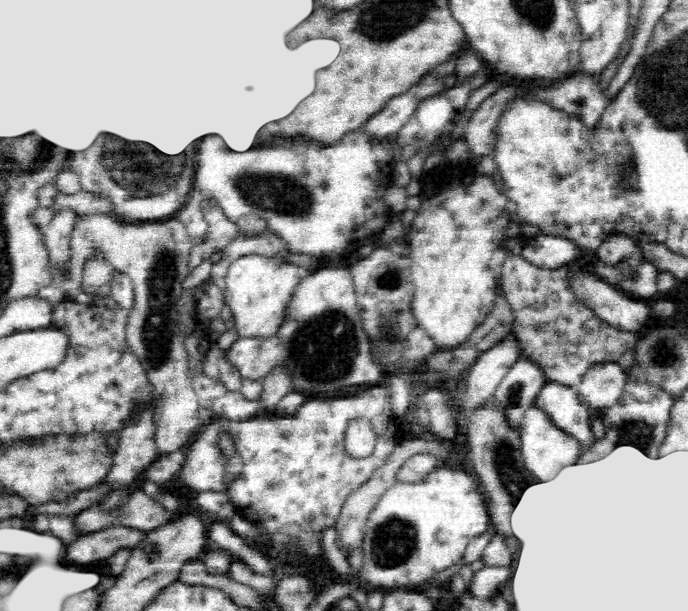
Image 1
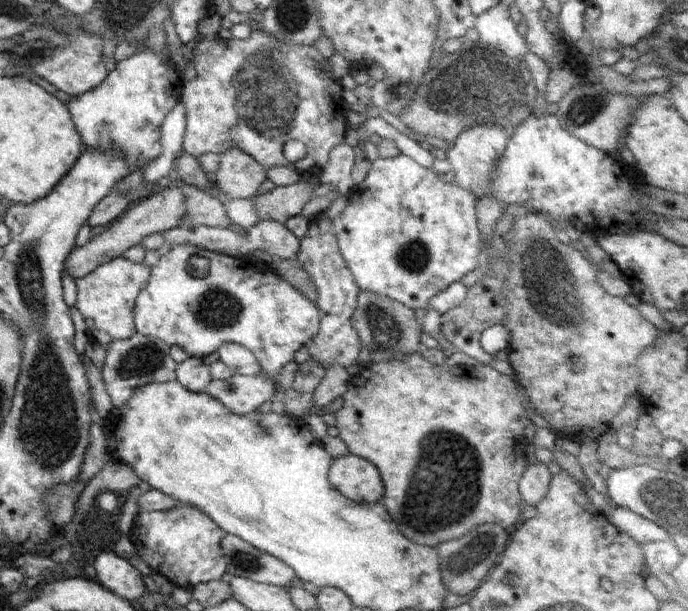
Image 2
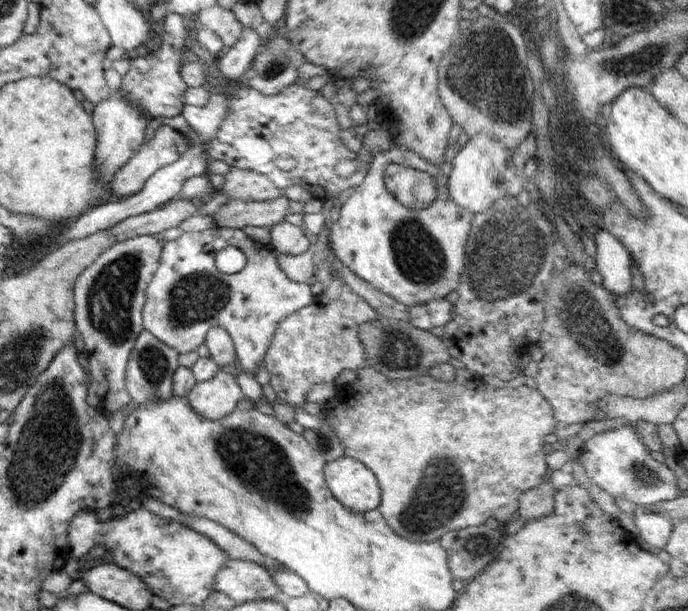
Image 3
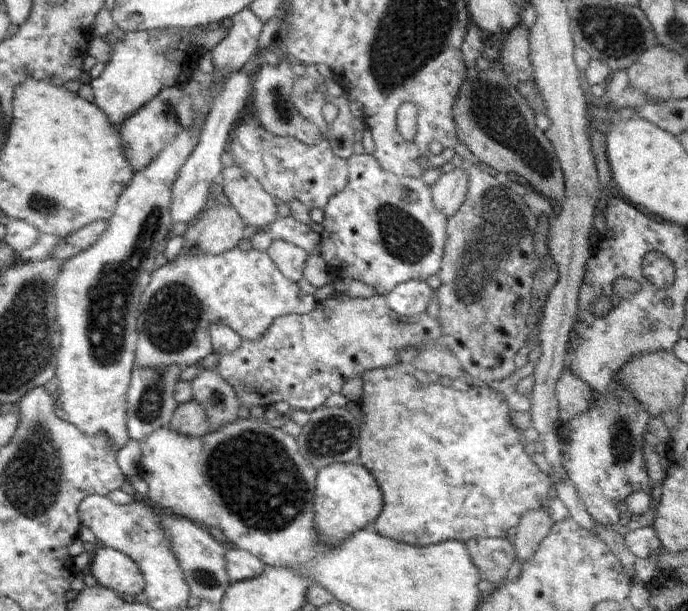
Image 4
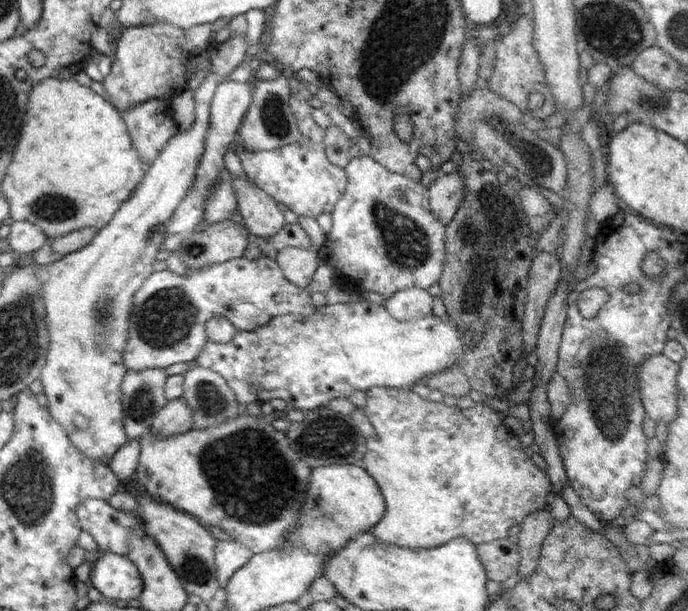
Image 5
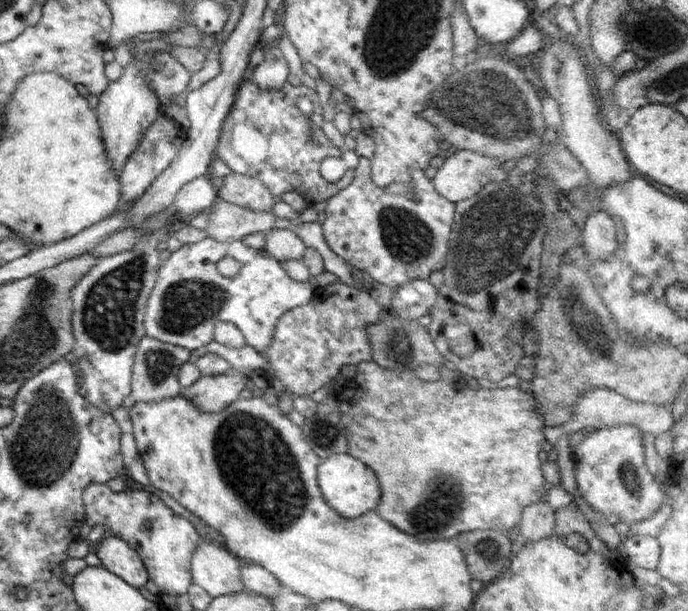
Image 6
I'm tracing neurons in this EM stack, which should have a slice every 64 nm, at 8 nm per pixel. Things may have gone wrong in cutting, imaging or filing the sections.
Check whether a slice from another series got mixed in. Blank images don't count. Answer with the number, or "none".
1

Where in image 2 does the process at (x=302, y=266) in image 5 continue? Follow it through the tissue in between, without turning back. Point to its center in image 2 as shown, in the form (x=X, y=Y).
(x=278, y=241)

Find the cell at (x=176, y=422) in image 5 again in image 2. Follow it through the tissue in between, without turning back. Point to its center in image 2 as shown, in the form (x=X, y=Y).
(x=242, y=394)

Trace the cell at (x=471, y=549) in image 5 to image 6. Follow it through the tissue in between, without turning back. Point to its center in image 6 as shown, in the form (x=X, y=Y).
(x=252, y=475)

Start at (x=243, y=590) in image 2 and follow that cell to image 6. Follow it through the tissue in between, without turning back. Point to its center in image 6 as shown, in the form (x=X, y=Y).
(x=213, y=568)

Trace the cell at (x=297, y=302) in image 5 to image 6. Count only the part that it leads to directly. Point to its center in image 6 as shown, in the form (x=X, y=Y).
(x=190, y=298)

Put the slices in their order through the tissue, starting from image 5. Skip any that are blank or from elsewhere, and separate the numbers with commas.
5, 4, 6, 3, 2

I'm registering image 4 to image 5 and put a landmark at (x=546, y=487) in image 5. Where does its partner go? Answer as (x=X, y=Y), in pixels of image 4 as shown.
(x=545, y=487)

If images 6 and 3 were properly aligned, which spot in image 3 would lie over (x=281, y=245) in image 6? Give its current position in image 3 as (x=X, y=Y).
(x=287, y=242)

